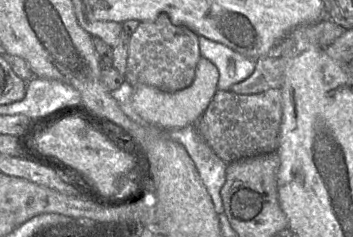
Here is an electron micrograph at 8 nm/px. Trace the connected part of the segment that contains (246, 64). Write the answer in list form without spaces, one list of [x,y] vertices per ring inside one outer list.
[[[203,35],[198,36],[202,57],[209,59],[218,69],[218,90],[230,90],[230,87],[244,80],[254,70],[256,60],[248,58],[218,41]]]

